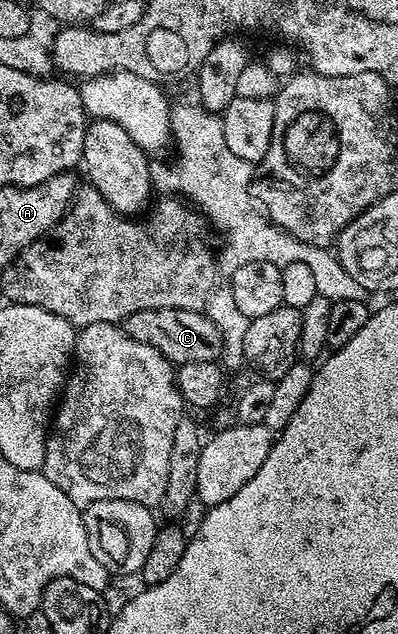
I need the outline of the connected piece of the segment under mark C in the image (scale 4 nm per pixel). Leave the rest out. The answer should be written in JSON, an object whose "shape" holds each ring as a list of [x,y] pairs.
{"shape":[[[153,309],[136,311],[124,322],[126,334],[167,357],[177,367],[184,363],[208,363],[222,356],[222,333],[205,312],[185,313],[179,309]]]}

